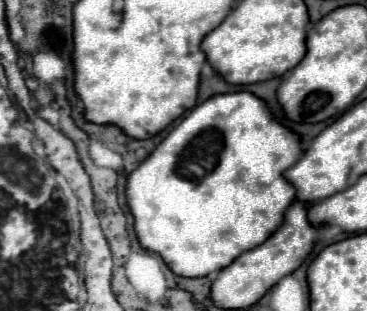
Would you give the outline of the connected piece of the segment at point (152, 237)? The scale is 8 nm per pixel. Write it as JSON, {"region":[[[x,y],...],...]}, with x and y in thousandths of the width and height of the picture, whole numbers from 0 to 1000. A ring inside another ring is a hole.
{"region":[[[632,296],[632,302],[594,302],[567,315],[561,328],[540,334],[534,347],[523,347],[496,392],[420,476],[420,489],[371,540],[349,559],[343,572],[343,656],[365,695],[365,746],[371,765],[381,778],[381,791],[403,810],[425,810],[441,823],[441,836],[452,842],[452,855],[480,881],[480,887],[512,887],[512,894],[540,894],[540,887],[567,887],[583,881],[605,862],[616,862],[638,830],[649,830],[649,817],[687,804],[692,791],[708,791],[730,759],[736,740],[757,733],[757,714],[768,714],[768,688],[779,682],[779,669],[801,650],[801,598],[779,598],[779,585],[768,585],[768,559],[779,540],[801,534],[801,521],[812,521],[812,495],[823,495],[823,463],[817,463],[817,437],[790,424],[785,412],[763,405],[736,354],[725,347],[725,334],[698,315],[681,296]]]}

